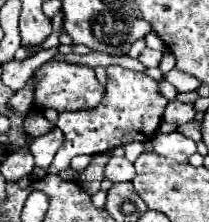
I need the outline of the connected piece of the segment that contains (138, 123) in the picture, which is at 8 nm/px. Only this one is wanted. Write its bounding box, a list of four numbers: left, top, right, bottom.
[49,66,169,174]

